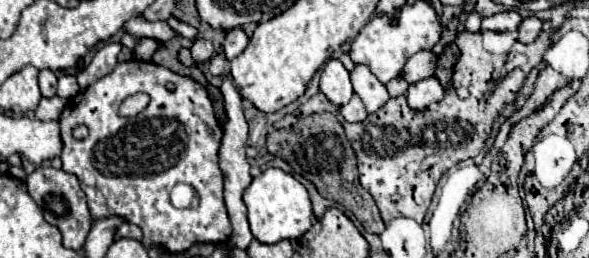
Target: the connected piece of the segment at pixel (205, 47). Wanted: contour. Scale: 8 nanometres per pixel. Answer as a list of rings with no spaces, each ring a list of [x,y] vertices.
[[[198,38],[198,40],[194,40],[190,52],[192,52],[192,60],[194,60],[196,64],[204,64],[204,62],[208,62],[208,60],[212,58],[214,48],[212,48],[212,42],[210,42],[210,40]]]

